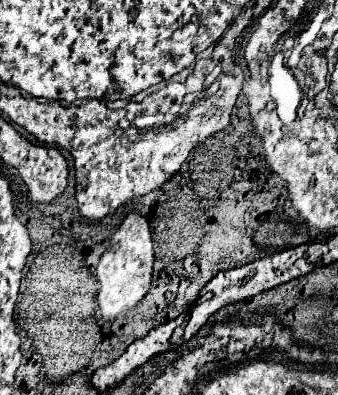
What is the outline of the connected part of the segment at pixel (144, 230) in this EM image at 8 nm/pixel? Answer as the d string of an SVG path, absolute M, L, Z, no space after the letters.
M129 212L123 220L123 224L117 228L117 232L111 236L107 250L101 254L96 272L99 278L99 292L97 294L98 304L102 318L106 321L113 321L131 310L139 300L145 296L145 292L151 286L151 272L153 272L153 244L151 244L151 230L147 220L137 214Z

